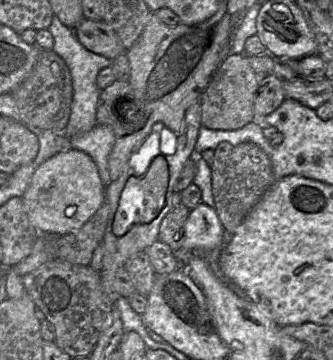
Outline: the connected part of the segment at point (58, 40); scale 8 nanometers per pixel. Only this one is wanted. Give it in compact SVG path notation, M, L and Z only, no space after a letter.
M54 16L47 30L51 33L54 40L52 51L64 60L71 75L73 87L71 112L68 123L64 130L62 130L63 135L71 139L81 136L97 125L96 110L100 103L99 95L101 90L96 85L96 78L101 69L111 65L111 60L83 47L77 40L73 29L63 25L60 20Z

